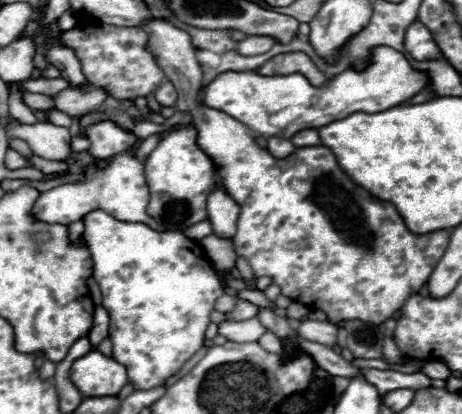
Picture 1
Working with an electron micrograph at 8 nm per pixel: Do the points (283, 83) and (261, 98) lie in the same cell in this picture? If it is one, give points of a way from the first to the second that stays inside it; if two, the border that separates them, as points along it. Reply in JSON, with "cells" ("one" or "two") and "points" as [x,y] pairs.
{"cells":"one","points":[[271,87]]}

